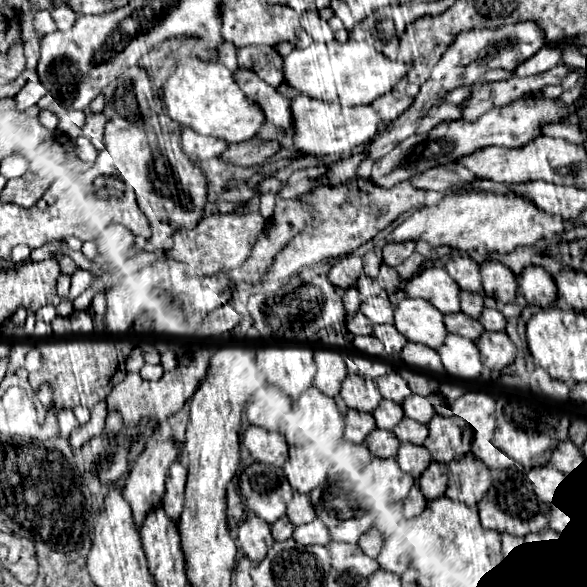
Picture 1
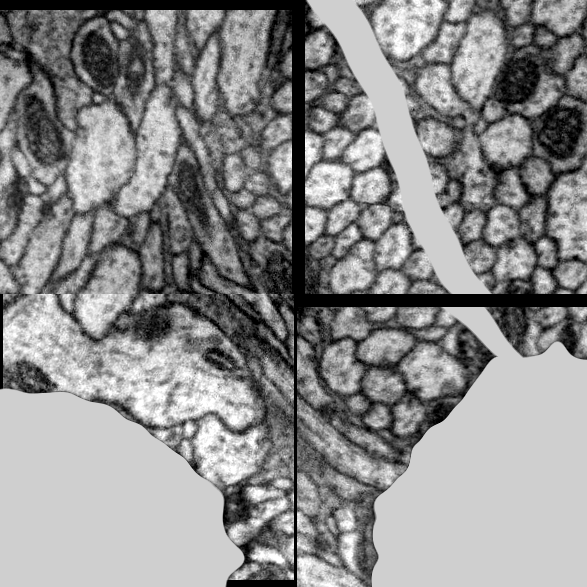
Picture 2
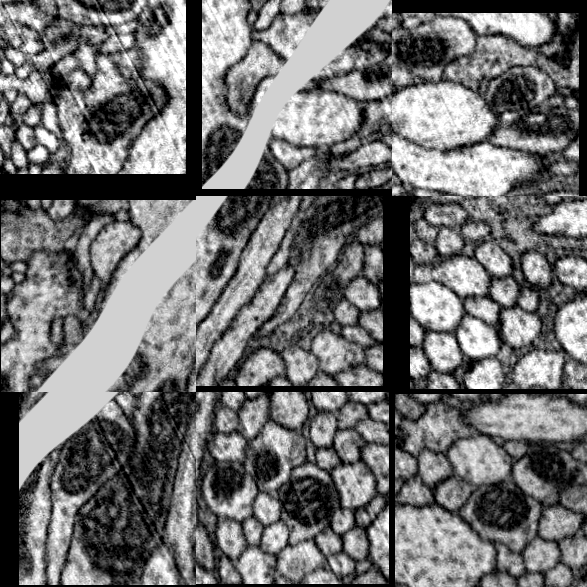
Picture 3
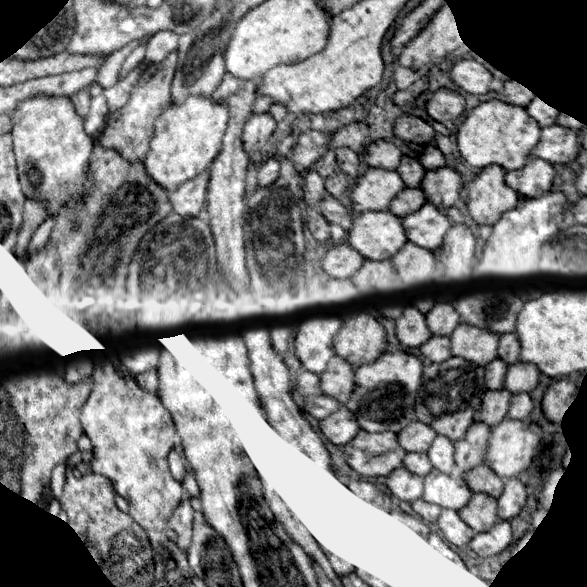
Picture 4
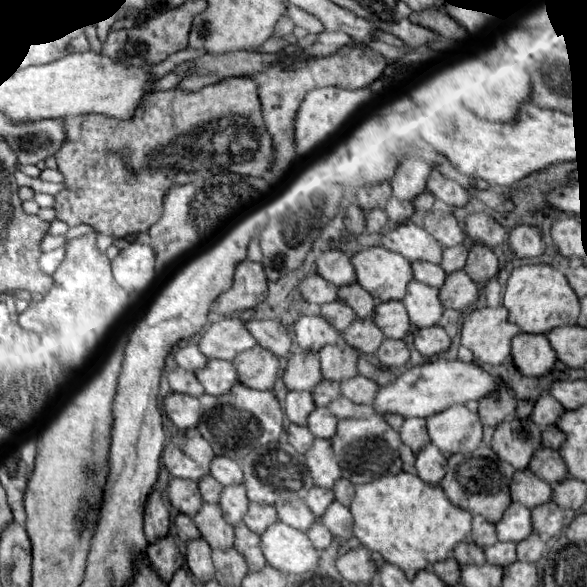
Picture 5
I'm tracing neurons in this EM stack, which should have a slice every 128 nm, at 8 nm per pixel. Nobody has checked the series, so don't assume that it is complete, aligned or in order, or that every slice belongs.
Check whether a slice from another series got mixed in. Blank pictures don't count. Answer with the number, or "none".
none

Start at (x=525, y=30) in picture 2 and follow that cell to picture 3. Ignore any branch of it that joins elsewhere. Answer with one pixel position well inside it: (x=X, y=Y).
(x=585, y=454)

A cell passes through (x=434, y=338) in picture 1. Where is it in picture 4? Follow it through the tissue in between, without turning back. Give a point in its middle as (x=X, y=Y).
(x=378, y=235)

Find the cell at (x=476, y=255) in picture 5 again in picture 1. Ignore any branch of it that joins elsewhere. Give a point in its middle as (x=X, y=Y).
(x=491, y=320)

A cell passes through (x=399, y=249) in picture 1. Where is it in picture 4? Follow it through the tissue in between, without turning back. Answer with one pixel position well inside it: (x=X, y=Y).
(x=309, y=146)

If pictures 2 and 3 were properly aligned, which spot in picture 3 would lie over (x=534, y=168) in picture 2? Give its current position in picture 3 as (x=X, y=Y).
(x=466, y=495)

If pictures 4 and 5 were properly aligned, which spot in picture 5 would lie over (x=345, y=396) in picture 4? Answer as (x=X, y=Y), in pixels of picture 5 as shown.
(x=220, y=398)

